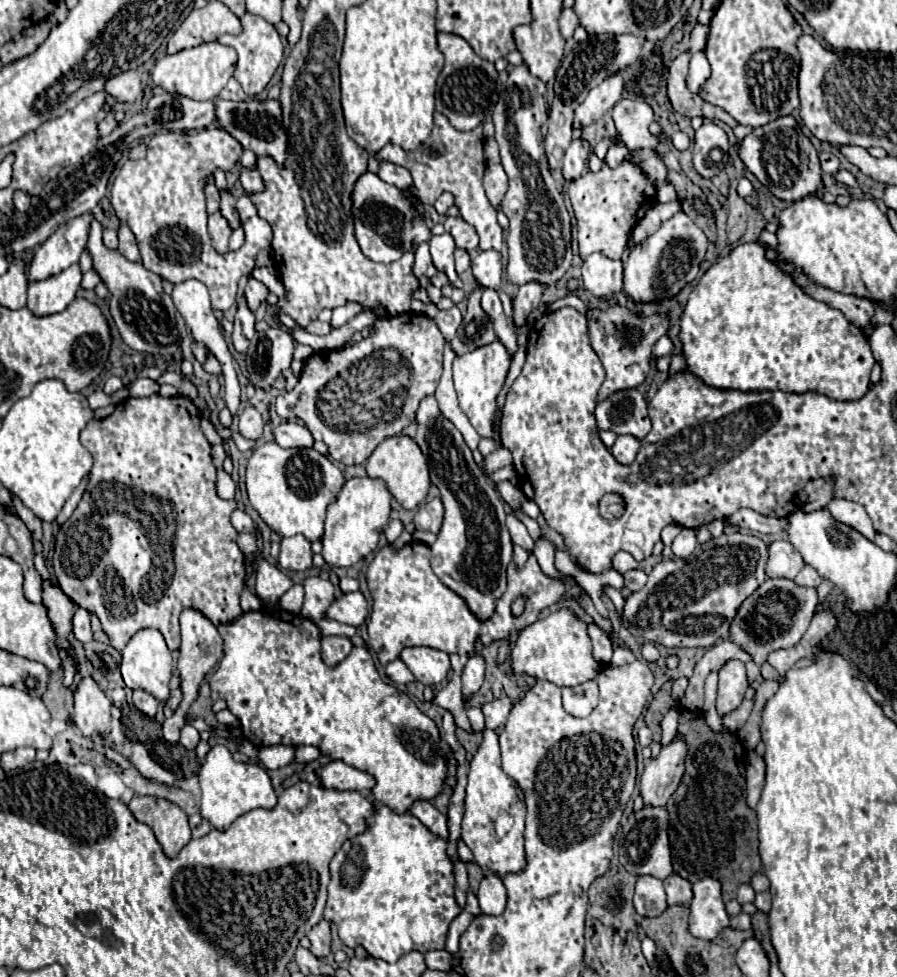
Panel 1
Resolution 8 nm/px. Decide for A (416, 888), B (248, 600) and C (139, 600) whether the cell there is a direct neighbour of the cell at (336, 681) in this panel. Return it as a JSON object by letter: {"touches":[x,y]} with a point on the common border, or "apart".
{"A":{"touches":[393,809]},"B":{"touches":[252,610]},"C":{"touches":[230,621]}}

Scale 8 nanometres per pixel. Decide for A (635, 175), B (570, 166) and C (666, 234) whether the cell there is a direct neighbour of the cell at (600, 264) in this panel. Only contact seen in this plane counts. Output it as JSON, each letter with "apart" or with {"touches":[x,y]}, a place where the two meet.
{"A":{"touches":[602,253]},"B":"apart","C":{"touches":[623,276]}}

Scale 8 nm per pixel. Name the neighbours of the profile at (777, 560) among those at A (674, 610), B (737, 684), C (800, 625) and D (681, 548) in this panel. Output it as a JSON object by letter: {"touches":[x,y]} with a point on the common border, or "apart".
{"A":{"touches":[766,561]},"B":"apart","C":{"touches":[779,577]},"D":"apart"}

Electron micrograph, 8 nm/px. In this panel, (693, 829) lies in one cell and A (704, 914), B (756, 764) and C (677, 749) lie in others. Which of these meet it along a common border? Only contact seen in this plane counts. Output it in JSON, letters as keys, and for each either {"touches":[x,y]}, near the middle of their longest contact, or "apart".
{"A":{"touches":[718,881]},"B":{"touches":[746,802]},"C":{"touches":[684,766]}}

